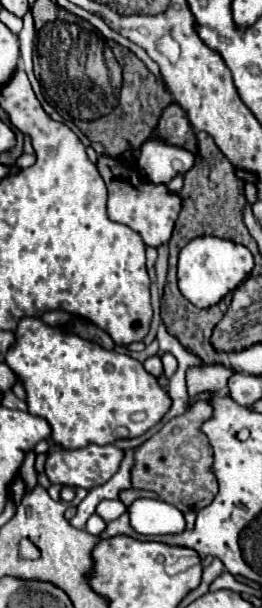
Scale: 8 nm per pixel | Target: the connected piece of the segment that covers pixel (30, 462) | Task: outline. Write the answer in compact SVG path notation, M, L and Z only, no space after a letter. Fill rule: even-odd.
M30 451L30 453L26 453L26 459L24 459L24 463L22 463L22 469L20 469L20 477L24 479L24 483L26 483L26 493L28 491L32 491L32 487L36 487L36 469L34 469L34 459L36 459L36 453L34 451Z

